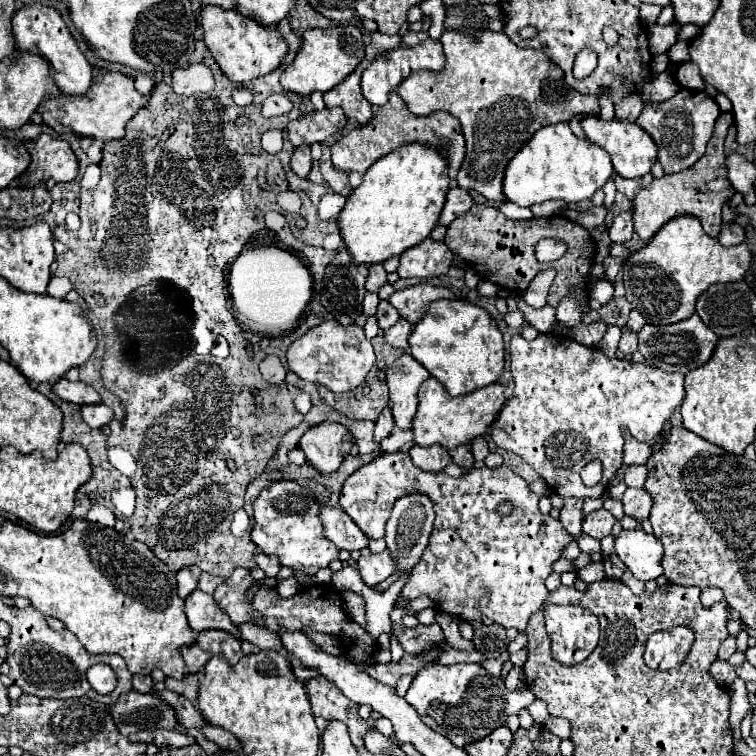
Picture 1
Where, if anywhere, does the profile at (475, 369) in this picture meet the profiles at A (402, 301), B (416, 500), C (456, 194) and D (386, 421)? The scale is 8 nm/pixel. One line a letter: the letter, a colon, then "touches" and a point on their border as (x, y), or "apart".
A: touches (425, 311)
B: apart
C: apart
D: apart

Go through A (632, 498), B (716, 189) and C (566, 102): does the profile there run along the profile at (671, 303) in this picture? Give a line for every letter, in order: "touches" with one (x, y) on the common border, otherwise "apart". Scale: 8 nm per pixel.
A: apart
B: touches (685, 214)
C: apart

